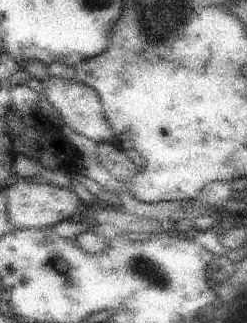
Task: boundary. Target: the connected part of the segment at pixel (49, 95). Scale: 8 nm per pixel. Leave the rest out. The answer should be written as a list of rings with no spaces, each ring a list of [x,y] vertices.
[[[49,76],[44,83],[45,102],[51,104],[60,115],[63,121],[62,125],[68,125],[75,133],[85,135],[89,139],[95,140],[98,144],[115,141],[116,137],[112,127],[105,115],[102,101],[99,94],[86,83],[75,80],[61,79],[55,76]]]

